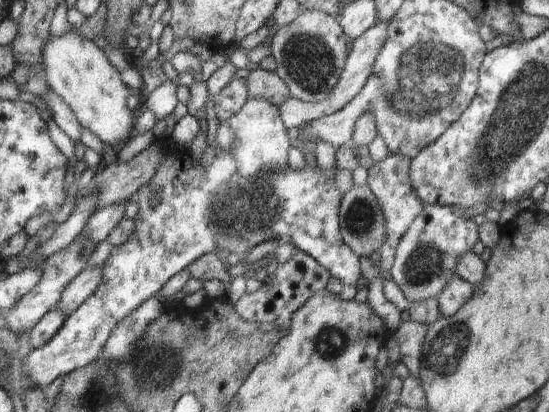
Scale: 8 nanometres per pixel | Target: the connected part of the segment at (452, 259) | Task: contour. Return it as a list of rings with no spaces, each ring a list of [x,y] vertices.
[[[424,205],[419,216],[411,222],[409,230],[400,238],[390,270],[392,281],[410,303],[437,299],[443,288],[457,277],[457,258],[471,251],[480,241],[477,226],[470,218],[453,212],[452,207]]]

